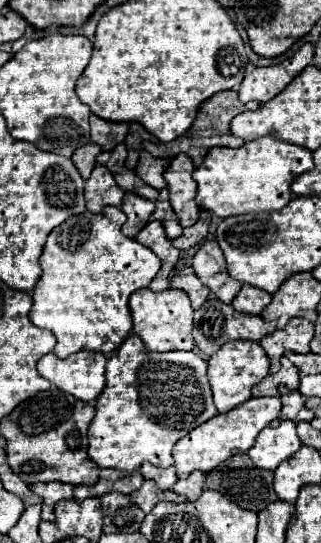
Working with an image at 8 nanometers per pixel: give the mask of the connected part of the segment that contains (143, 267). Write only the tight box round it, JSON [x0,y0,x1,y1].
[30,207,160,357]

